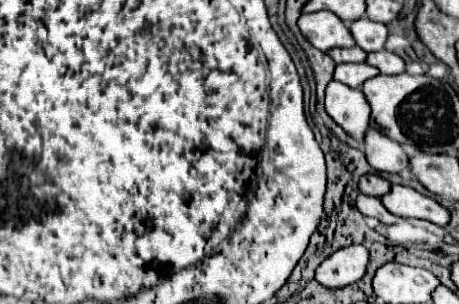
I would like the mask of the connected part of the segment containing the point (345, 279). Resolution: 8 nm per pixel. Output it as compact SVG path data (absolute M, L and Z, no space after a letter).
M347 246L331 254L315 274L315 280L327 288L343 288L365 276L369 250L365 246Z

